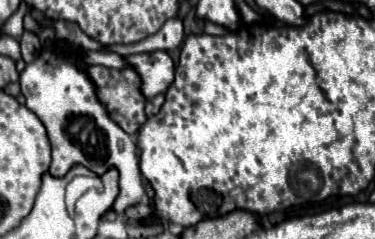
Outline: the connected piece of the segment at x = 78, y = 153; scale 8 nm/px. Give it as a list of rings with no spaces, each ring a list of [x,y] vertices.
[[[56,41],[40,49],[38,57],[20,73],[20,89],[26,97],[26,107],[44,123],[48,131],[52,143],[52,177],[64,177],[74,165],[84,165],[96,175],[116,169],[120,177],[120,193],[112,203],[112,211],[122,215],[130,205],[140,203],[146,191],[138,169],[136,143],[118,127],[118,123],[110,119],[106,105],[98,99],[96,83],[78,59],[68,57],[68,47],[64,47],[64,43]]]

